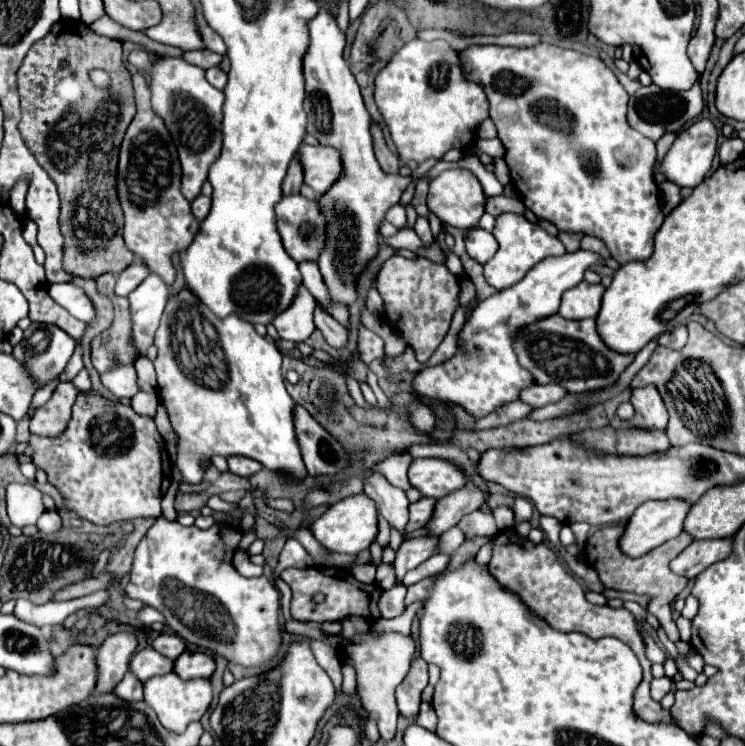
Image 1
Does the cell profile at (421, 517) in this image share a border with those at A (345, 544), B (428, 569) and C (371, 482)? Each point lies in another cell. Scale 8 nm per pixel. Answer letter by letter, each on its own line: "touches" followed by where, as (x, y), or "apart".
A: apart
B: apart
C: touches (408, 518)

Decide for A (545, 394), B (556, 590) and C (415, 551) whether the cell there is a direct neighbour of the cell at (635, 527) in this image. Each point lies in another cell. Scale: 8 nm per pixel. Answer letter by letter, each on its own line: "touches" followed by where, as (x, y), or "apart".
A: apart
B: apart
C: apart

